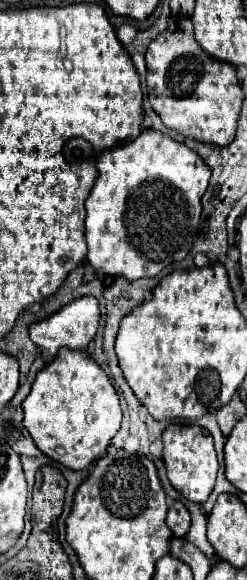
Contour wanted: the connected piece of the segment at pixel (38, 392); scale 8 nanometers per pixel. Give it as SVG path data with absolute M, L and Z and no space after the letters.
M61 348L53 362L37 374L23 402L23 412L25 428L37 448L71 470L83 470L103 458L121 424L119 396L107 374L89 354L69 348Z

